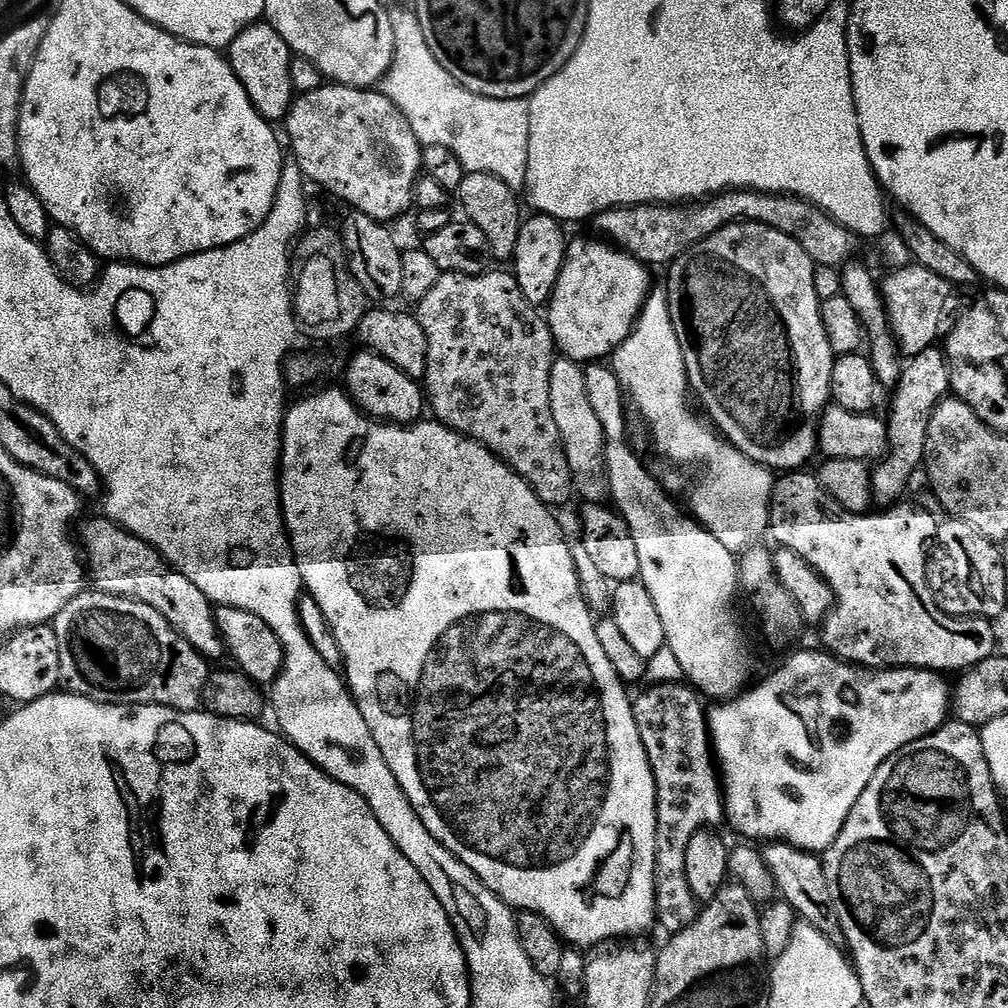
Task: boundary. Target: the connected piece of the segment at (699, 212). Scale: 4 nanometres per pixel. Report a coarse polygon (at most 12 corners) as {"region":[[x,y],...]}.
{"region":[[729,190],[691,206],[591,217],[640,264],[667,266],[741,222],[780,230],[840,270],[856,235],[797,196]]}

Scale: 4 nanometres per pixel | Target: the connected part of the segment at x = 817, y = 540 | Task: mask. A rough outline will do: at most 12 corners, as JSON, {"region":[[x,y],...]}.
{"region":[[808,470],[770,536],[825,580],[823,647],[868,670],[963,673],[993,621],[928,585],[938,520],[849,514]]}

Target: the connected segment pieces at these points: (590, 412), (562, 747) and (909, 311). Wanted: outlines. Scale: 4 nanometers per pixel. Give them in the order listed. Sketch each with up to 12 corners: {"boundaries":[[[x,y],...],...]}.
{"boundaries":[[[552,361],[550,411],[573,489],[603,501],[604,427],[579,363]],[[284,414],[280,508],[418,818],[580,950],[656,783],[557,513]],[[915,262],[882,280],[899,351],[937,343],[954,288]]]}

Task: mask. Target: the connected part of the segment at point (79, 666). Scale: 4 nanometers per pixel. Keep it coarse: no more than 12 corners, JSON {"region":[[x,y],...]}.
{"region":[[86,590],[60,679],[99,704],[201,707],[209,661],[158,610]]}

